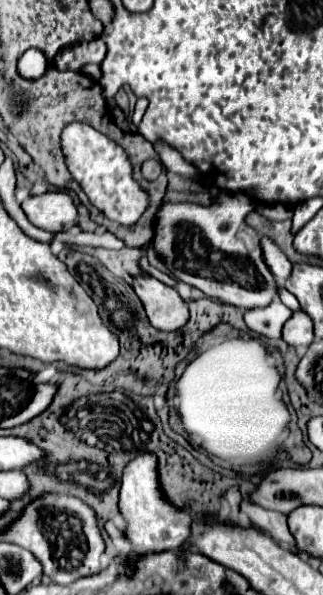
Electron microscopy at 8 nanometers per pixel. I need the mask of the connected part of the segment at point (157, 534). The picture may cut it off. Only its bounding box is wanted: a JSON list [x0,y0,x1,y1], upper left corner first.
[118,453,190,577]

